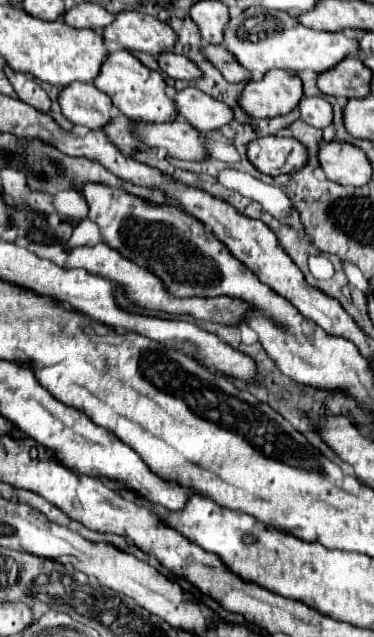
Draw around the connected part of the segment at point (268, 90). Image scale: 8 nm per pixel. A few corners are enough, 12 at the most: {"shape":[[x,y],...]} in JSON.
{"shape":[[270,70],[246,82],[238,106],[252,118],[290,112],[300,76]]}

